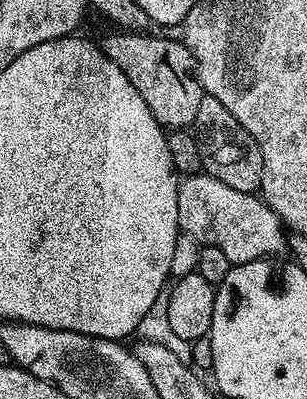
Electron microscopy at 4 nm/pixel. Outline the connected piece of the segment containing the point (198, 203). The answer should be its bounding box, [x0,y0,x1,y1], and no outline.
[178,172,286,265]

